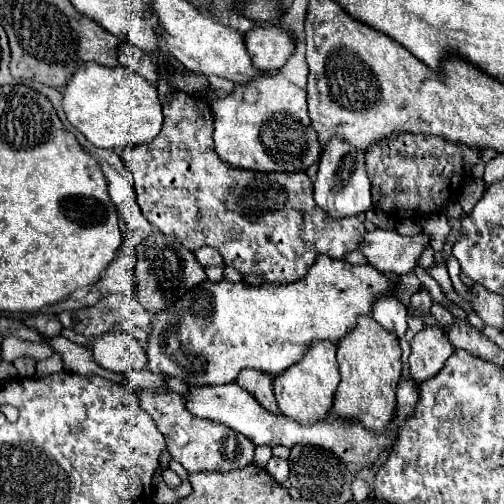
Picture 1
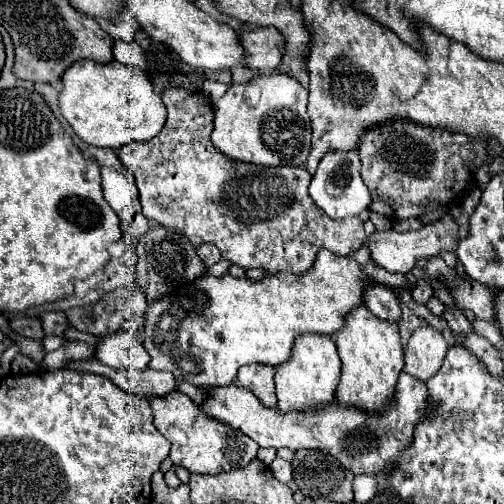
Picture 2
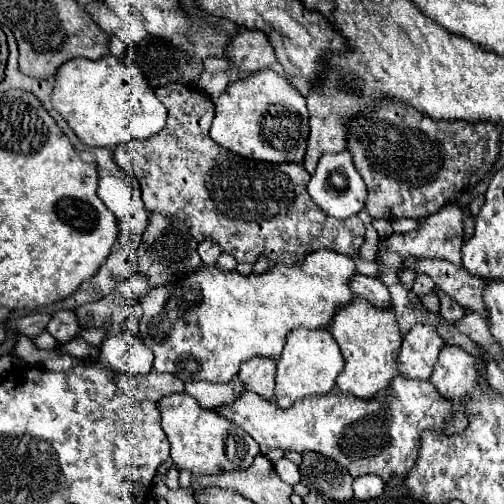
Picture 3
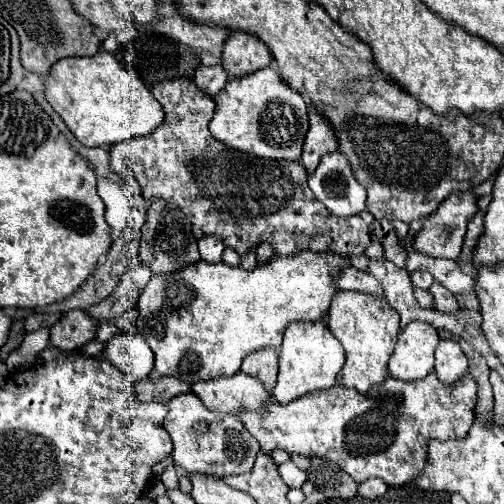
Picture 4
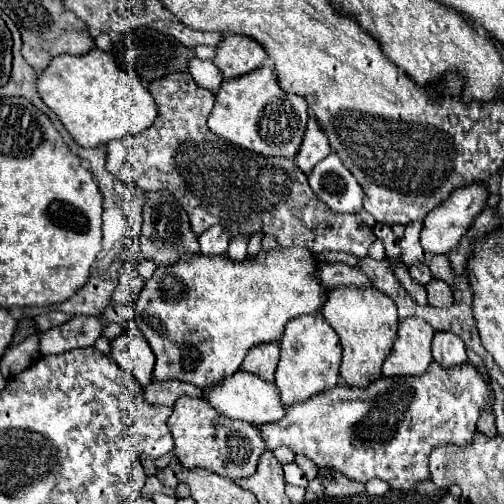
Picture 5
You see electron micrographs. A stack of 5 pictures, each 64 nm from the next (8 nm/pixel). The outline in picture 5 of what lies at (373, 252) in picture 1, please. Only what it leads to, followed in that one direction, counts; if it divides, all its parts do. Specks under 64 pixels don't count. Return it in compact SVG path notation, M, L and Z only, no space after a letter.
M472 184L468 188L460 188L460 190L452 192L452 196L448 196L448 200L444 200L444 204L440 204L440 208L434 208L424 220L424 228L420 232L420 246L424 248L424 252L448 256L452 250L456 250L460 244L460 238L466 234L466 230L470 228L474 218L484 208L486 198L488 198L488 190L484 184Z

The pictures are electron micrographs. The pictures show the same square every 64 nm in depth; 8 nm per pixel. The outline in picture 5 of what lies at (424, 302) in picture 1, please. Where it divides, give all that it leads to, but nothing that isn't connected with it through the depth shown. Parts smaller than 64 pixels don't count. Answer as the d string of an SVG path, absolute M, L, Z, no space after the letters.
M418 264L416 268L410 268L410 276L412 276L418 284L422 284L422 286L426 286L426 284L432 280L432 274L430 274L430 270L426 268L426 264Z

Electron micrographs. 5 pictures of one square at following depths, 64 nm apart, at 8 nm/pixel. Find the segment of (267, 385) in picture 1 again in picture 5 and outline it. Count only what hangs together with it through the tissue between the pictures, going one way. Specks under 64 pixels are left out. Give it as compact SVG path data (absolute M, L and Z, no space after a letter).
M262 344L260 348L252 348L248 356L242 362L242 370L248 370L250 374L260 376L266 382L274 382L276 374L276 362L278 362L278 344Z

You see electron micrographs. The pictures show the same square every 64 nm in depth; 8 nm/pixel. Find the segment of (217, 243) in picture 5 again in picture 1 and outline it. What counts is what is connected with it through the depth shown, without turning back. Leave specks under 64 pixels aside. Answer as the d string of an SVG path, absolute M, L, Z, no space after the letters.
M200 248L194 252L194 256L202 266L224 266L220 252L216 252L214 248Z

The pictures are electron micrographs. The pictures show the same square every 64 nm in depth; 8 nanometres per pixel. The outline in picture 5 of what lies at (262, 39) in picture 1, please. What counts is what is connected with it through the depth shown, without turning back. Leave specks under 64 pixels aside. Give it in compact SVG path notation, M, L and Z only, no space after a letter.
M224 34L214 62L220 72L224 72L224 78L230 80L260 68L266 58L268 54L254 38L242 34Z

